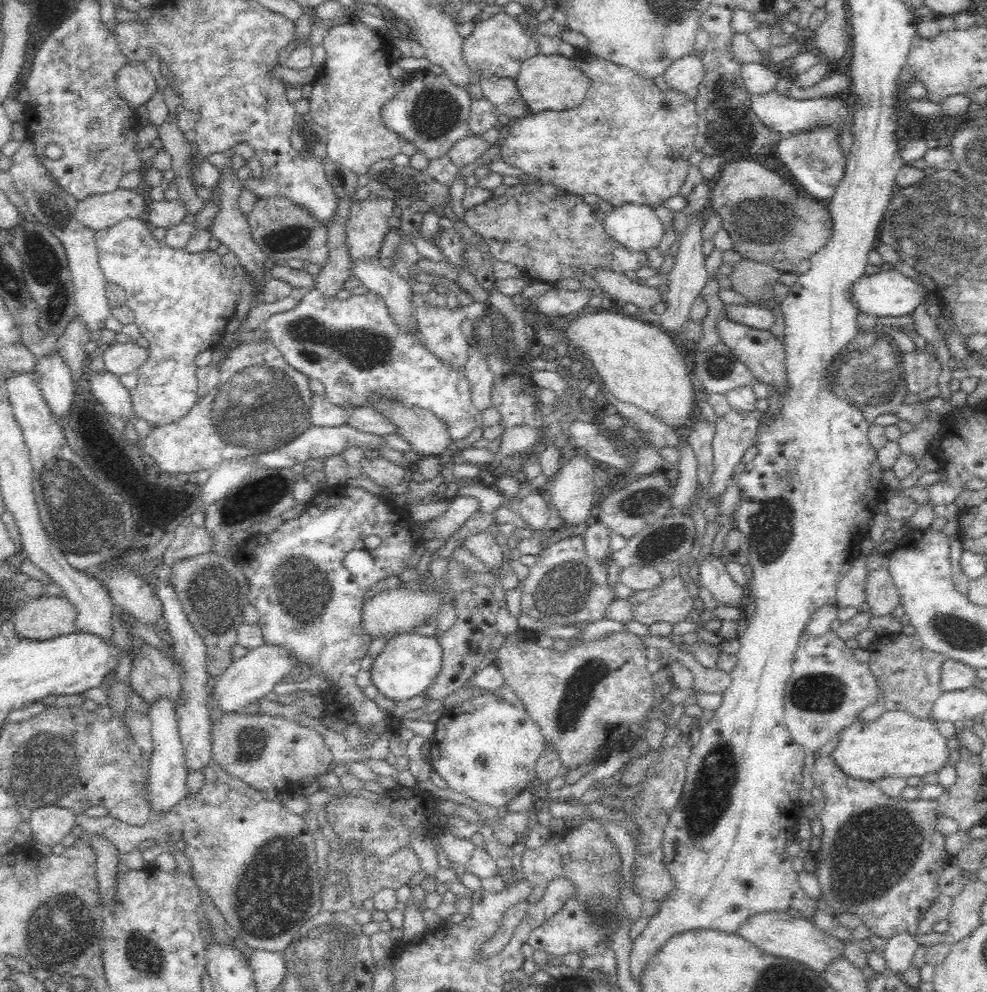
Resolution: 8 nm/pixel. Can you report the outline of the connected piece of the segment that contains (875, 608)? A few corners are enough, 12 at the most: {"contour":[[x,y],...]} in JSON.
{"contour":[[888,566],[868,572],[864,610],[892,616],[900,594]]}

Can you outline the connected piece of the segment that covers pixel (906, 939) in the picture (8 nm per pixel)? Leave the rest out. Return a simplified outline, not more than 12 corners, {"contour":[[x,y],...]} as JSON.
{"contour":[[896,932],[882,952],[892,974],[904,974],[920,944]]}

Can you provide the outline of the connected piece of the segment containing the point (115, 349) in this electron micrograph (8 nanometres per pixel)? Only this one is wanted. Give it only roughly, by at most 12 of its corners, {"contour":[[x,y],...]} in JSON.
{"contour":[[110,344],[100,352],[106,372],[136,374],[150,358],[138,344]]}

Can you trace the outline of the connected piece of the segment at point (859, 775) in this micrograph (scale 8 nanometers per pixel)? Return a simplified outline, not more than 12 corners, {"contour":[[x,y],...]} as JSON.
{"contour":[[856,720],[832,758],[854,780],[926,778],[950,764],[936,724]]}

